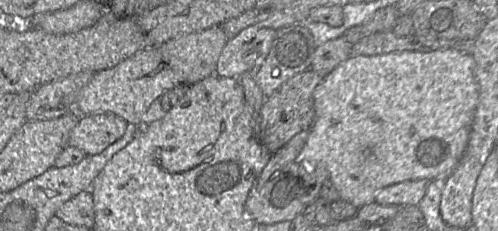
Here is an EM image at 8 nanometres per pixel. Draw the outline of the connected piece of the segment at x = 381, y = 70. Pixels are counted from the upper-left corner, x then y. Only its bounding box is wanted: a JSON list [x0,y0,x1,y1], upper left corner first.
[297,49,479,208]

